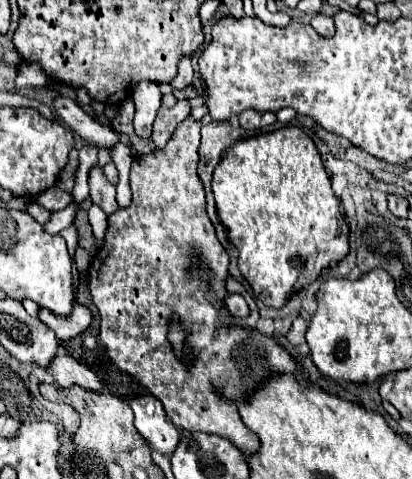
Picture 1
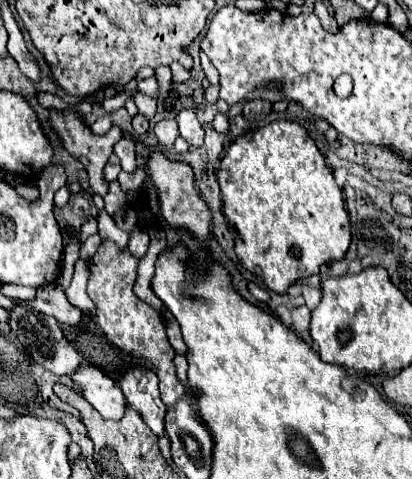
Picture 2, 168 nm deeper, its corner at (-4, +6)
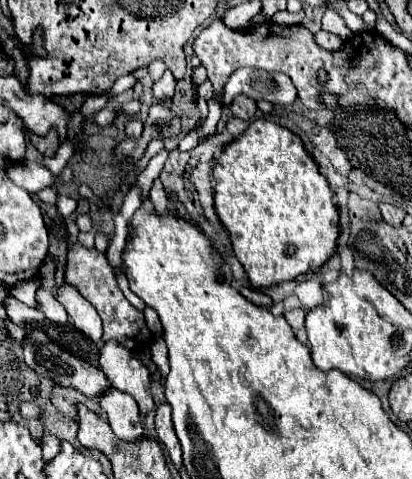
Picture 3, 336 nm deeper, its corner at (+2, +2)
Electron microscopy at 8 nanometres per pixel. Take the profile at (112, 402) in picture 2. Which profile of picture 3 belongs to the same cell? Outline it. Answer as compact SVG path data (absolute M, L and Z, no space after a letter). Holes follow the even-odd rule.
M118 389L106 391L106 395L98 397L102 413L108 417L112 431L122 441L138 441L146 437L144 421L138 409L138 403Z

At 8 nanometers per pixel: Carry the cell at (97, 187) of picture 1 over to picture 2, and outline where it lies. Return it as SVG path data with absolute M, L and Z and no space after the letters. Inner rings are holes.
M52 109L50 119L62 137L64 147L74 157L78 157L80 163L86 167L90 189L104 197L108 193L108 181L104 179L104 165L108 163L108 157L112 155L112 147L122 137L120 127L114 125L104 137L98 137L74 113L62 113L62 111Z

